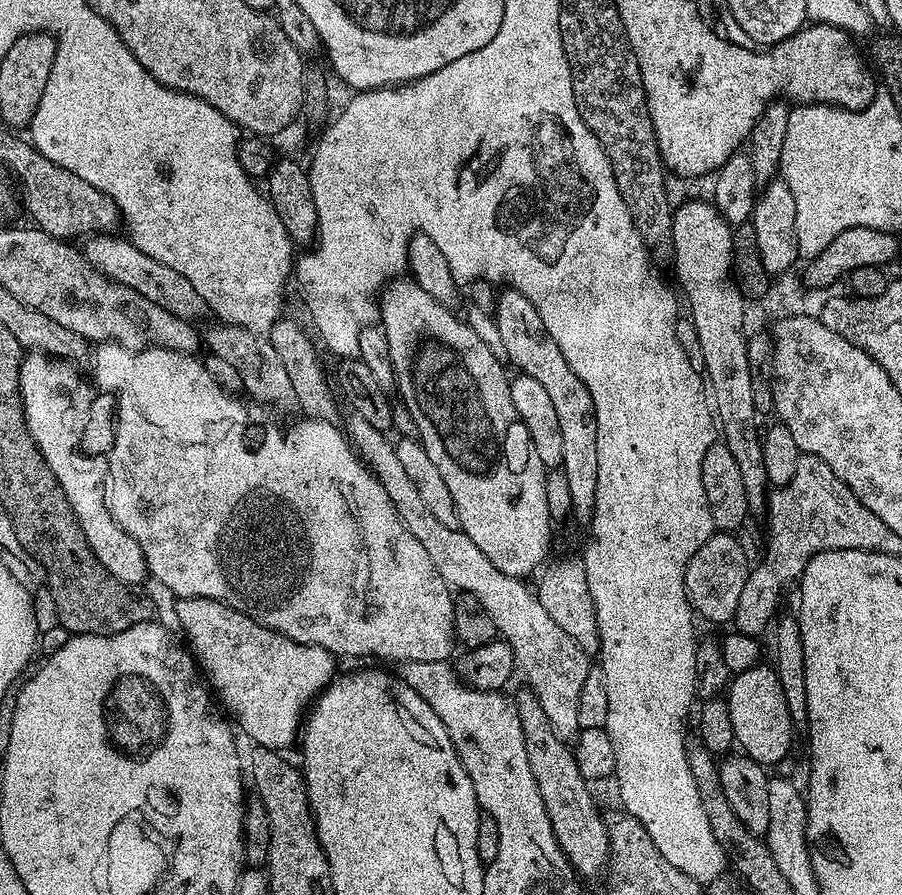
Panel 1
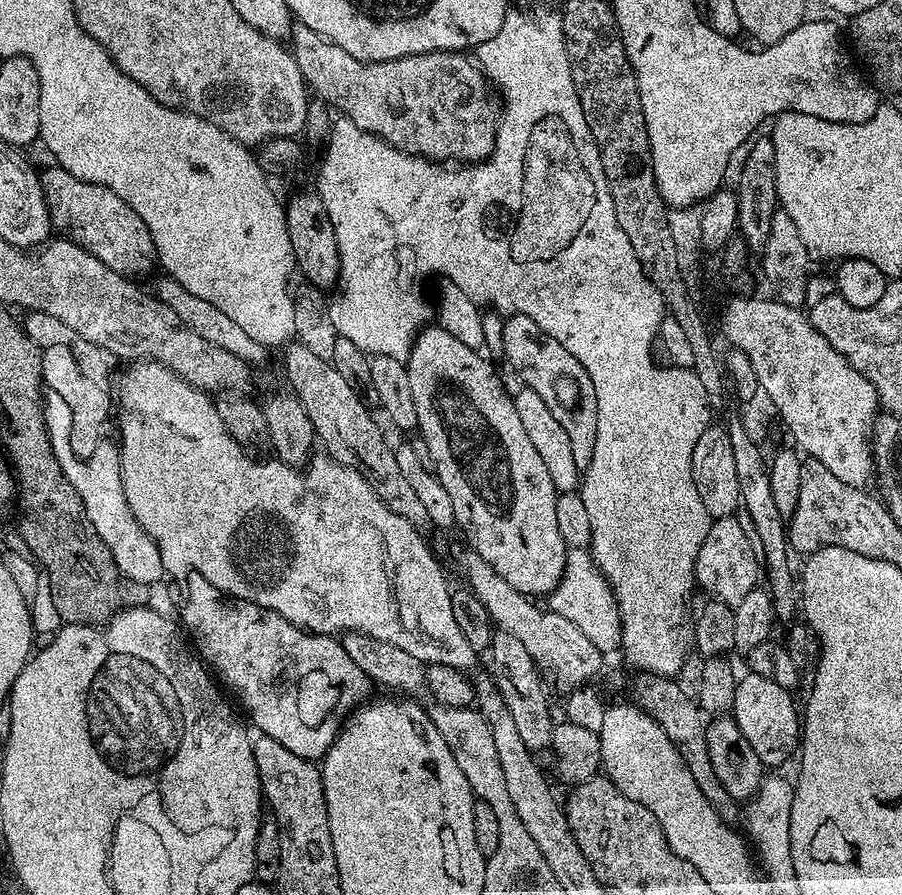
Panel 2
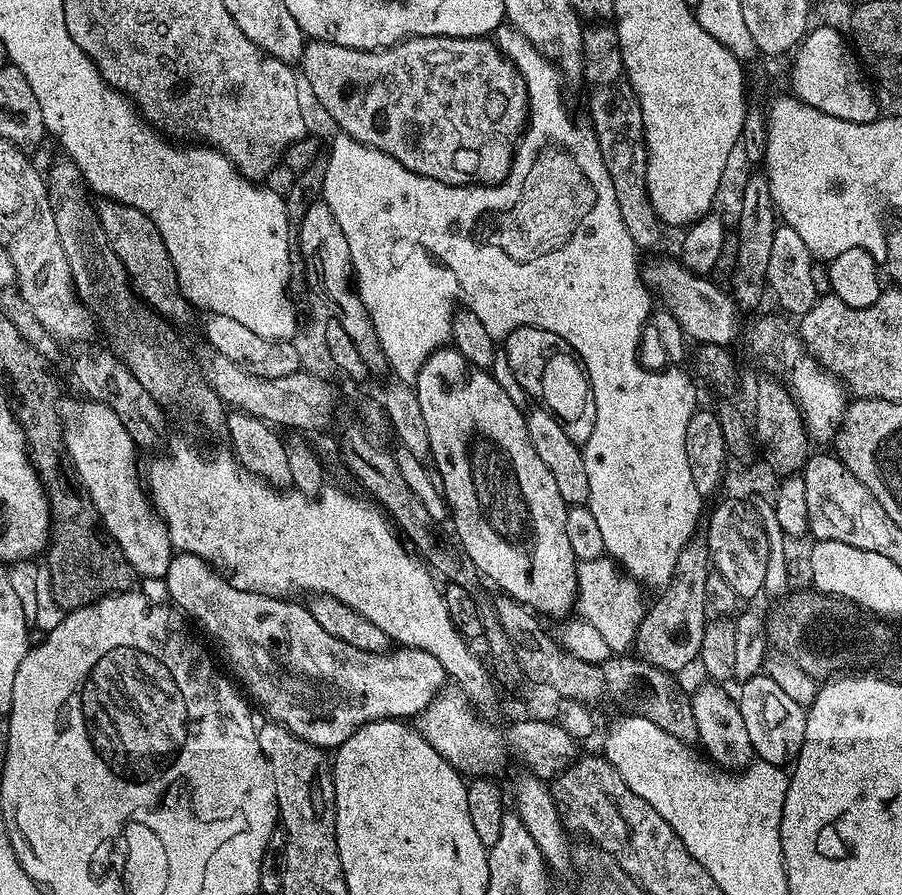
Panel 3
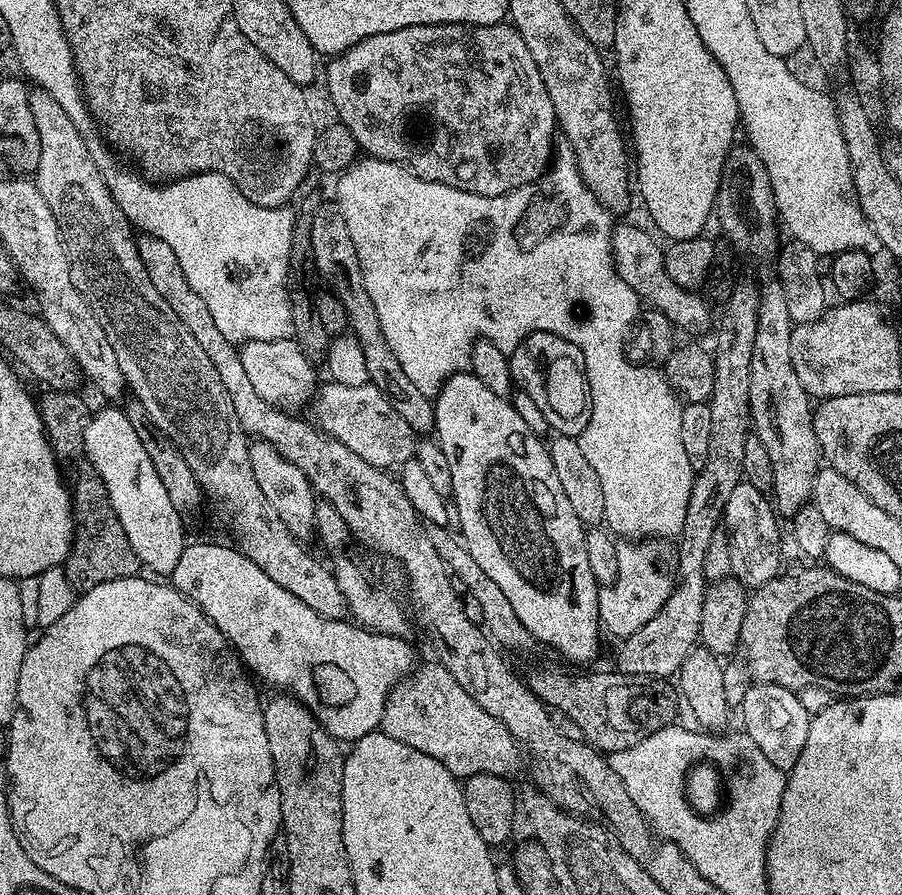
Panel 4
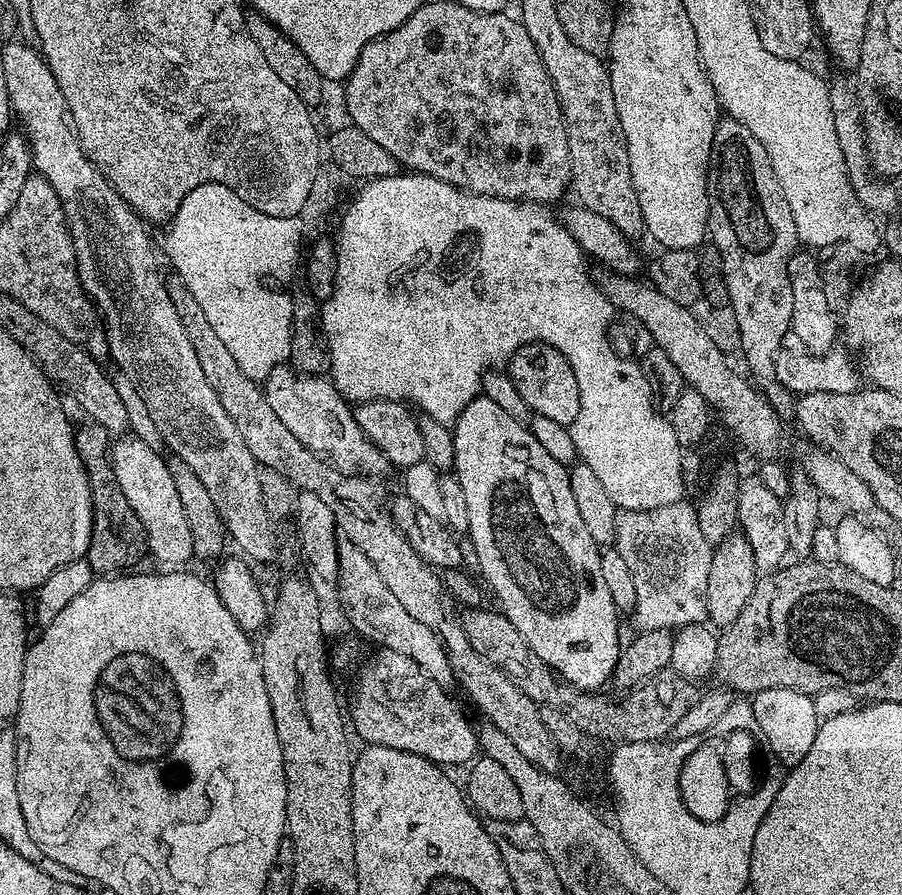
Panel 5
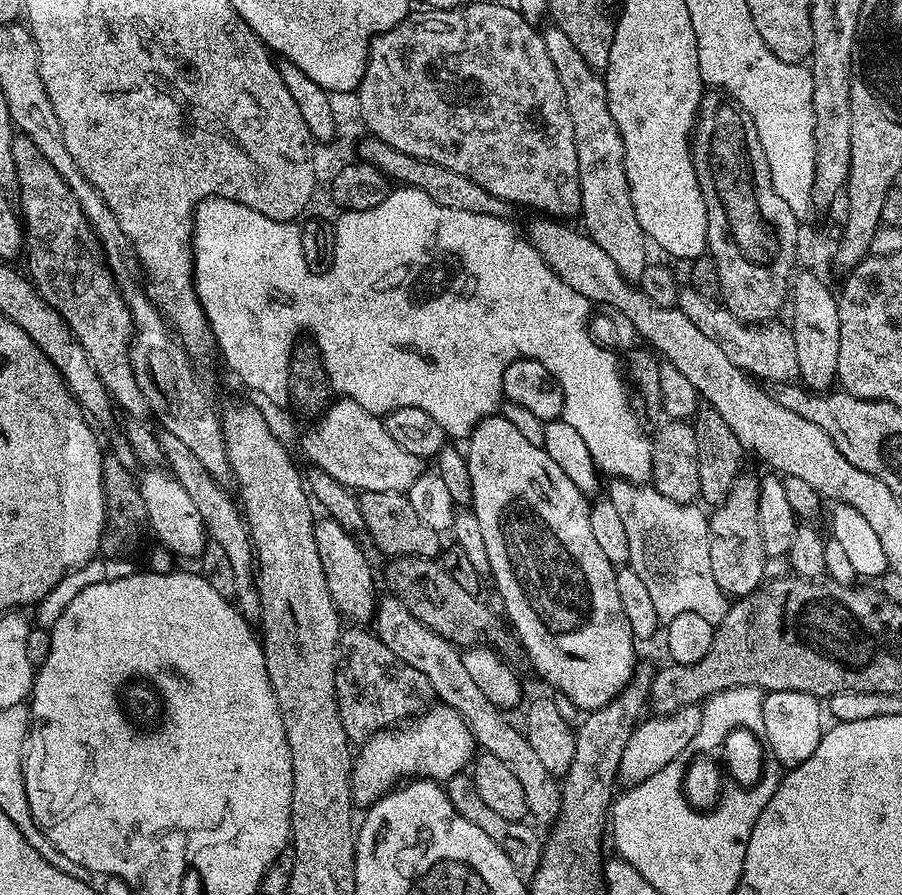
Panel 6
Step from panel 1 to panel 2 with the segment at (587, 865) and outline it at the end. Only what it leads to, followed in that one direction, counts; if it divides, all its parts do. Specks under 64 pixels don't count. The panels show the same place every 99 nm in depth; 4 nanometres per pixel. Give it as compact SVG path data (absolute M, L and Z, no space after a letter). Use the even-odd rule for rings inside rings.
M493 631L492 645L487 650L486 659L492 667L490 679L495 684L500 697L506 702L510 714L514 714L514 726L518 726L518 734L522 742L530 750L547 749L554 719L552 720L551 714L548 713L548 700L544 697L544 684L540 681L542 673L530 658L530 654L526 654L522 642L518 642L518 638L514 638L514 634L509 632Z

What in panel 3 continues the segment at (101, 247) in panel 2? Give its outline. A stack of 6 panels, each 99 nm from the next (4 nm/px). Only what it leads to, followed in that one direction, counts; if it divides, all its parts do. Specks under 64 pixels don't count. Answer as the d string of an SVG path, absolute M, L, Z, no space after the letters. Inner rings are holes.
M101 199L99 203L95 205L96 216L108 239L108 247L126 270L132 291L161 317L169 316L176 324L190 323L194 308L180 293L174 262L170 258L170 250L166 250L166 242L162 242L162 234L158 234L158 226L154 226L142 210L134 210L134 206L120 204L117 200Z

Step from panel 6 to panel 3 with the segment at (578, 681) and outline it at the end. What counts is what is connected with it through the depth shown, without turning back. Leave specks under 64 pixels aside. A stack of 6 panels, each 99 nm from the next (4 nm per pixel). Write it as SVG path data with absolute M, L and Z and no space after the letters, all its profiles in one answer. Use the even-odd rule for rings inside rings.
M445 346L440 348L434 354L430 354L430 358L426 358L426 362L420 368L420 372L416 376L414 381L414 387L416 390L416 397L418 398L418 406L422 406L422 418L426 422L427 433L430 438L430 448L431 452L431 463L434 465L435 475L438 477L439 483L442 485L442 491L444 493L444 498L448 502L448 511L450 513L450 524L453 524L456 527L454 529L454 536L456 540L459 541L461 547L464 548L466 554L470 556L470 562L474 562L477 566L477 570L480 572L481 576L487 578L489 580L492 579L494 583L500 587L499 591L503 593L505 596L512 597L513 600L517 600L519 604L525 604L527 608L532 609L533 612L539 614L541 617L544 616L564 616L567 617L569 613L573 611L576 607L576 591L578 590L578 578L576 577L576 566L577 566L577 558L574 554L574 550L571 549L569 535L566 530L566 522L567 522L567 514L569 505L565 504L564 499L562 498L562 494L558 494L558 486L554 482L554 474L550 474L550 470L546 466L546 462L542 462L542 458L538 458L538 453L535 452L534 446L530 444L530 434L527 430L527 422L525 413L521 408L510 402L509 395L506 394L504 390L494 380L492 377L491 371L485 370L483 368L479 368L478 366L471 365L470 362L466 360L456 349L452 346Z

